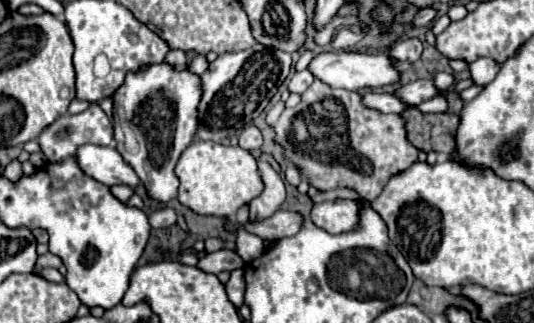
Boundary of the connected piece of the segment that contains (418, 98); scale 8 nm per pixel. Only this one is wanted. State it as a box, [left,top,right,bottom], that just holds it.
[396,79,448,105]

